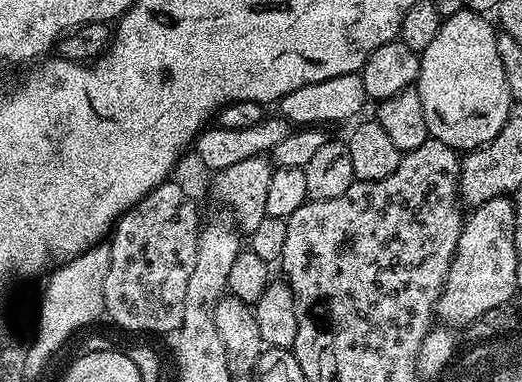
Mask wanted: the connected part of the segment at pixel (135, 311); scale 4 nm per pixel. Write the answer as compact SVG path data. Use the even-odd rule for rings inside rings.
M166 181L159 184L147 197L143 197L138 203L126 211L120 219L117 220L108 240L109 264L107 265L107 277L103 277L103 305L105 306L104 314L109 315L109 319L117 327L122 327L125 331L169 331L176 332L183 321L183 301L187 297L187 281L191 281L191 273L195 273L195 257L199 253L199 237L203 219L197 216L197 203L174 181Z

